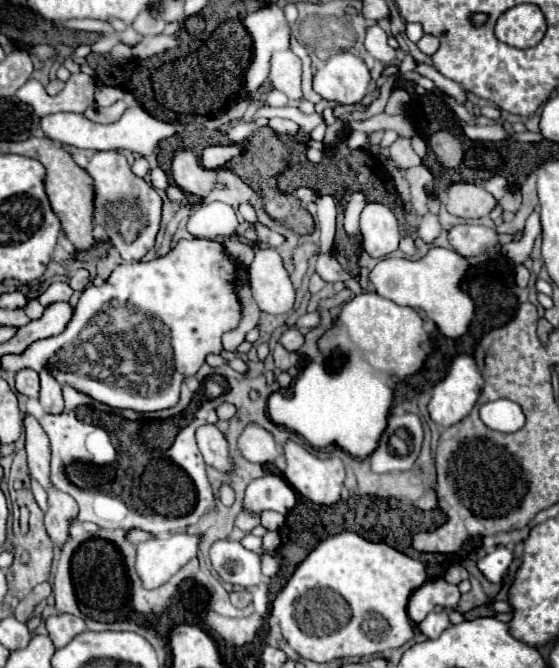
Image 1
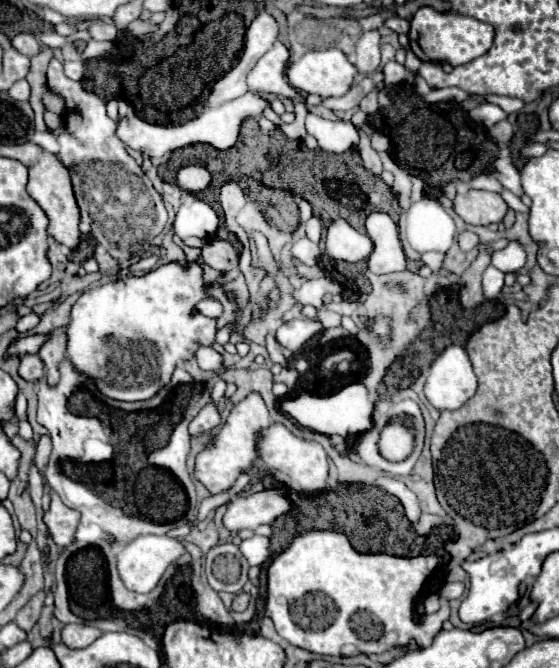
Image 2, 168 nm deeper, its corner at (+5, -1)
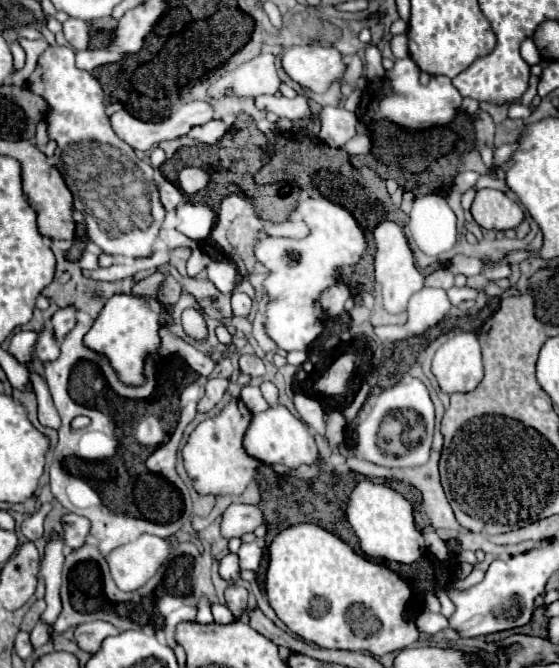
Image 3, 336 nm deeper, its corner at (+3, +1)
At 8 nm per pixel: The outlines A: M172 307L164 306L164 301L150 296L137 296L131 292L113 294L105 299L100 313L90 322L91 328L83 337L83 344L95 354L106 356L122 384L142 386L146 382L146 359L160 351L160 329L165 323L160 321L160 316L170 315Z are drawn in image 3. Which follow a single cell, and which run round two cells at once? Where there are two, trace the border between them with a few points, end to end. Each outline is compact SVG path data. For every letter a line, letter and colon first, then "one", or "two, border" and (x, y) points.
A: one

